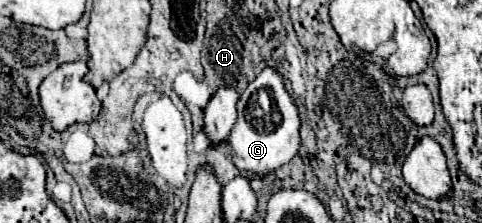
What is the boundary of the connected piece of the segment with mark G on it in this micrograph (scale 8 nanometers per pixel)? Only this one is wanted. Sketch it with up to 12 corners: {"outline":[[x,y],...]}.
{"outline":[[264,67],[238,101],[234,165],[258,175],[298,153],[298,107]]}

